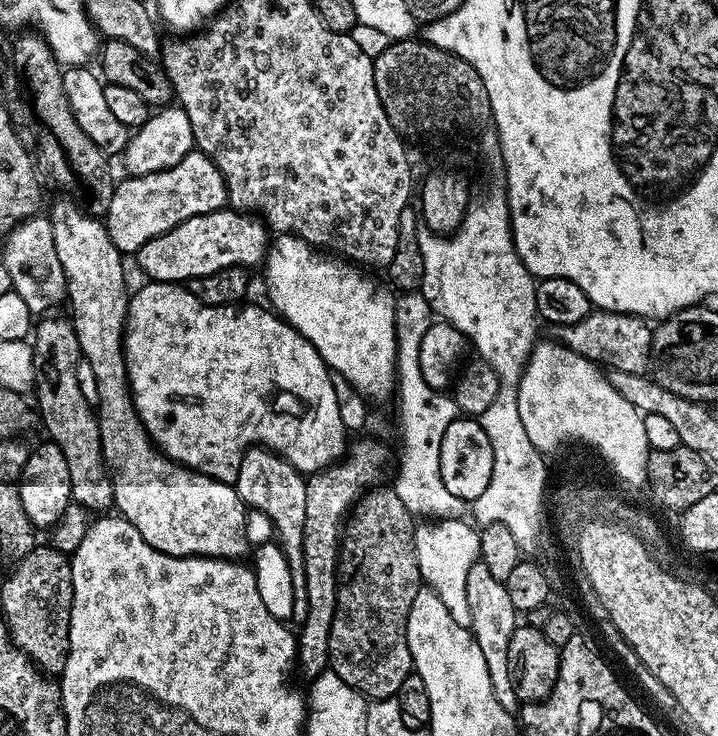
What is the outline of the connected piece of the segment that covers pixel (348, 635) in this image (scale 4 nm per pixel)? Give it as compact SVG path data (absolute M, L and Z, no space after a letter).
M377 486L364 493L356 502L343 529L340 542L340 565L336 571L336 609L330 626L328 668L367 698L391 700L397 695L414 670L408 645L410 606L422 587L418 558L414 546L414 516L402 504L392 486Z

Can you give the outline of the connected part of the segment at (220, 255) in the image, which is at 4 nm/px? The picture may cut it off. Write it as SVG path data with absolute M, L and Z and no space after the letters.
M225 206L219 208L217 212L207 212L201 216L186 218L186 222L166 230L166 234L158 234L154 238L150 238L134 253L134 260L136 260L137 266L148 275L145 277L149 281L187 282L194 279L195 276L214 274L218 270L227 268L238 267L252 270L255 264L263 265L265 263L269 247L270 232L263 219Z

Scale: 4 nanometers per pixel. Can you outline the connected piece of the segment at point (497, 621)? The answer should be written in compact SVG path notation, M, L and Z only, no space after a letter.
M477 562L470 566L470 575L466 578L466 603L470 605L472 637L476 639L486 658L486 671L490 676L494 698L498 698L507 712L515 713L518 701L510 682L510 638L518 626L514 602L510 602L510 594L506 594L504 581L494 578L485 564Z

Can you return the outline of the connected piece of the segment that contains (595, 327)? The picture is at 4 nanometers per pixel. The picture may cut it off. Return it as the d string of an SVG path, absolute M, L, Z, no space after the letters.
M594 310L582 322L561 325L557 341L566 348L582 354L592 363L610 370L622 370L623 373L645 376L651 371L652 333L648 322L632 313L605 312Z

